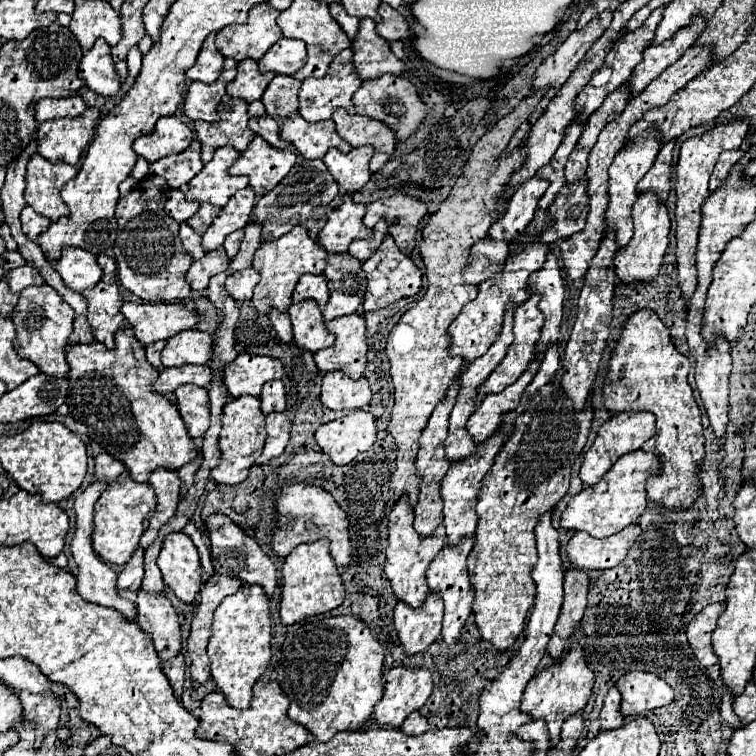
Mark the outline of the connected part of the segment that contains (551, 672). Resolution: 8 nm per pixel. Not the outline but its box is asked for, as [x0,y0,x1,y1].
[522,645,594,747]

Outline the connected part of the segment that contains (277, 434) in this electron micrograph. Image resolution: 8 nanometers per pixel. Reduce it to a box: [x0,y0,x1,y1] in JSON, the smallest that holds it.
[256,413,290,463]

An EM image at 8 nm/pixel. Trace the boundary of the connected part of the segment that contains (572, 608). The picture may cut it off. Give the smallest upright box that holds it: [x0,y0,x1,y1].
[548,569,588,659]

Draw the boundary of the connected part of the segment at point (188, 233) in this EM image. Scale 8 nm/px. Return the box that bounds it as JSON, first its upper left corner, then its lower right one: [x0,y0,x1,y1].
[180,223,206,261]

